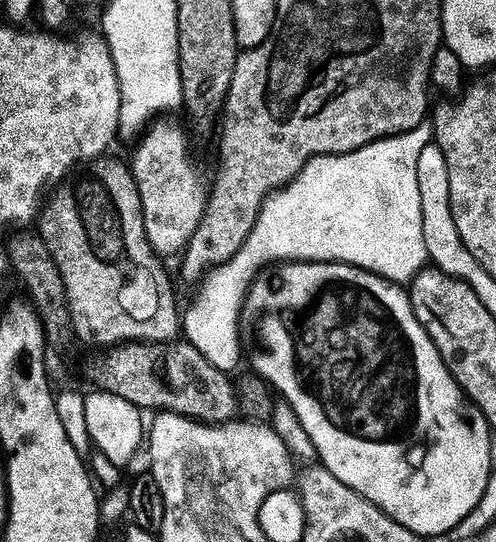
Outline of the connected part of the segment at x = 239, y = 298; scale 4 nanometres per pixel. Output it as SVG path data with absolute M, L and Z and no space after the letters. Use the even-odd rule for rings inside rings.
M425 123L419 125L412 132L406 132L396 137L387 137L386 140L375 141L358 151L348 153L345 157L315 157L310 163L306 163L306 167L302 172L285 189L279 189L278 192L269 197L268 202L262 207L262 211L258 215L258 223L254 227L254 231L250 231L250 239L246 239L242 251L238 251L238 255L234 255L234 259L230 259L225 265L219 265L205 276L198 289L200 298L197 299L196 306L189 313L185 312L182 317L182 333L186 338L187 344L193 345L198 351L202 351L202 355L206 355L206 359L210 359L210 363L214 363L214 367L218 367L224 373L231 374L233 372L232 369L239 367L244 303L249 289L252 288L257 278L261 276L260 268L263 265L273 264L272 266L275 266L277 263L299 263L302 261L337 261L339 265L352 265L355 269L364 269L368 273L375 273L377 277L383 277L385 281L390 281L394 285L401 287L411 286L413 279L423 269L429 268L430 265L428 252L426 251L424 228L422 227L422 195L419 194L418 186L418 162L419 156L422 155L426 147L433 144L434 140L435 130L433 126Z

